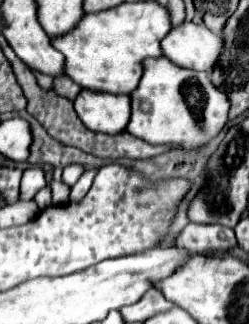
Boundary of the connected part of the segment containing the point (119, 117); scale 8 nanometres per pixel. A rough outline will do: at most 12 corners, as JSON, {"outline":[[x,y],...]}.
{"outline":[[82,90],[74,108],[92,132],[130,122],[128,96]]}

